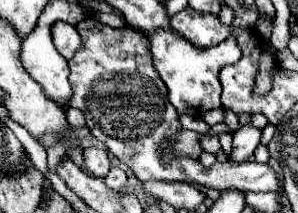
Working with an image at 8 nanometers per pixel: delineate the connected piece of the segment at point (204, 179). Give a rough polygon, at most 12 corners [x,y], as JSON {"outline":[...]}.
{"outline":[[75,28],[69,106],[137,180],[271,192],[267,164],[173,156],[147,36]]}

